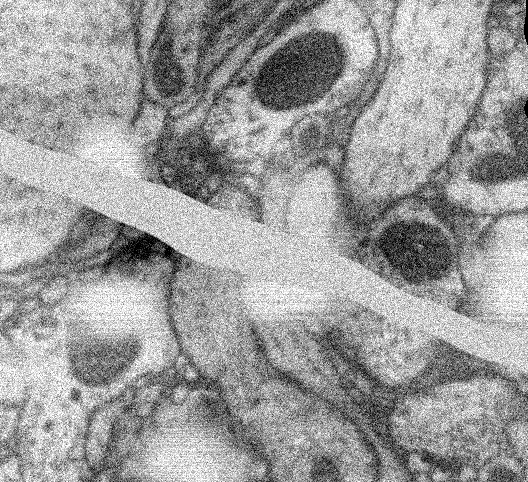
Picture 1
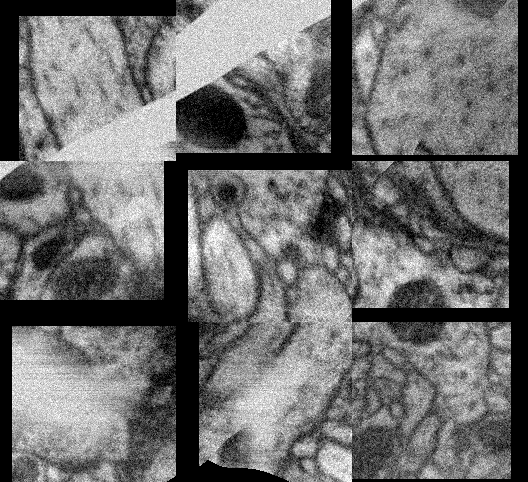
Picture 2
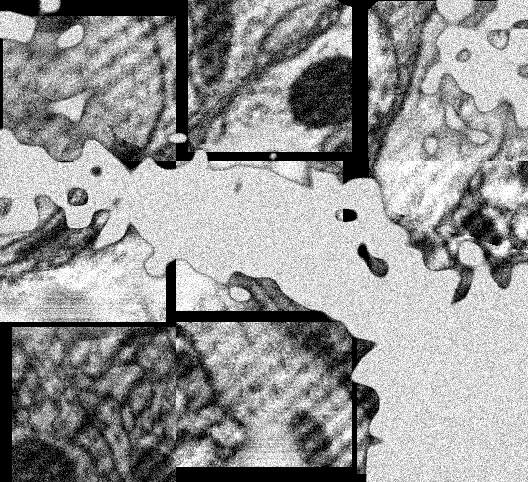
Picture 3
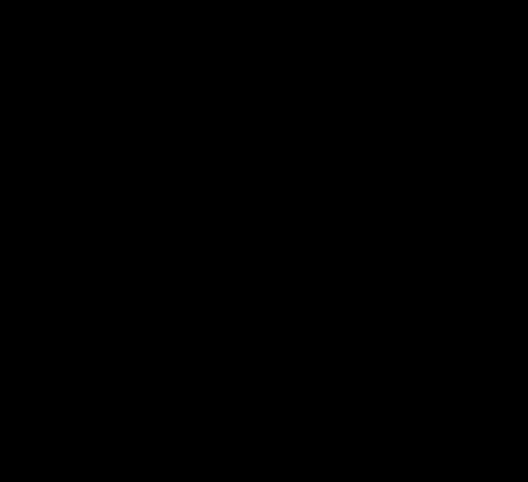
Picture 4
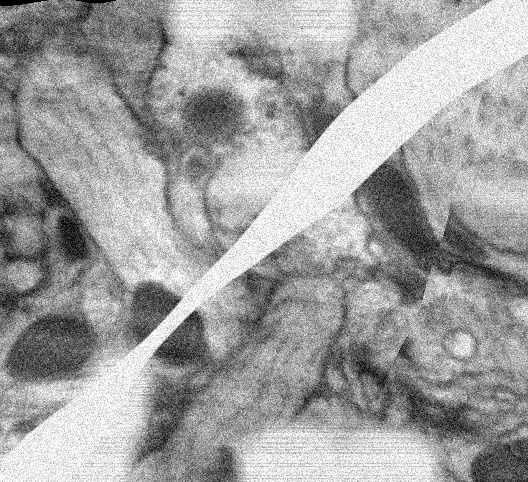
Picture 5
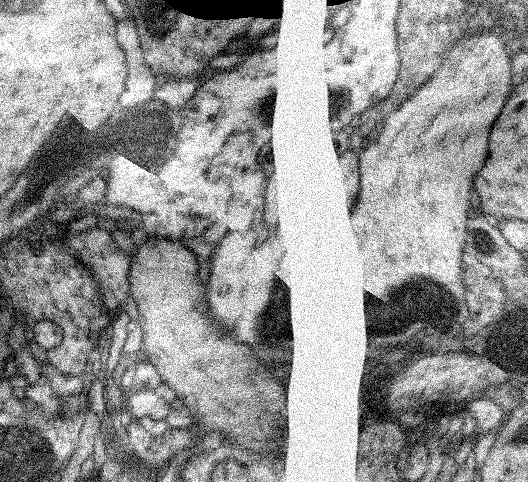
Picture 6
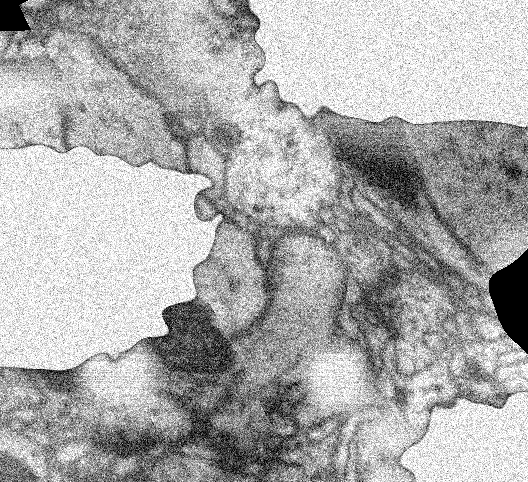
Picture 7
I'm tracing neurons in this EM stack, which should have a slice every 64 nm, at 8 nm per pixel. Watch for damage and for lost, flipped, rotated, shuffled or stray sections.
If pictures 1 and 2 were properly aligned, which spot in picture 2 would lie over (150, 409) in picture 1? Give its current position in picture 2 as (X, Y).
(370, 371)

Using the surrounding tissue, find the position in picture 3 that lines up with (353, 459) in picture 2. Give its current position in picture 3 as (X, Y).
(163, 477)

